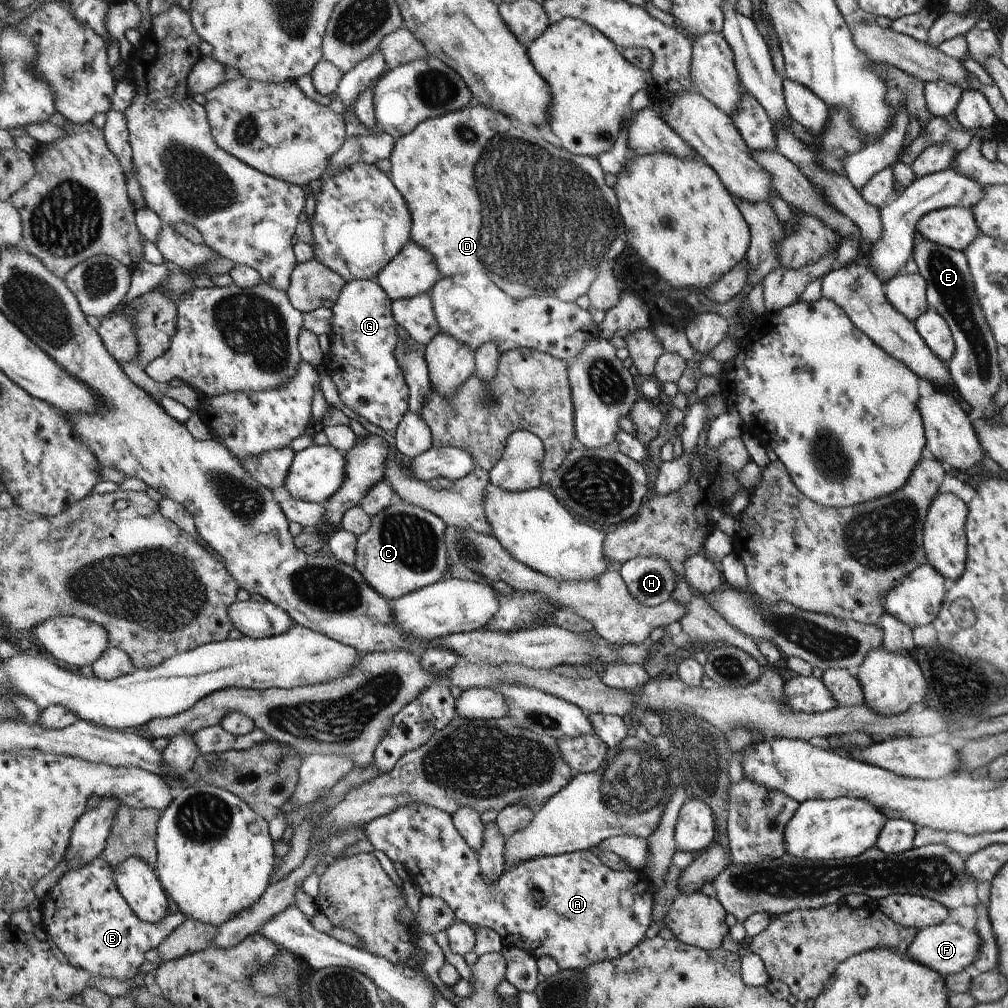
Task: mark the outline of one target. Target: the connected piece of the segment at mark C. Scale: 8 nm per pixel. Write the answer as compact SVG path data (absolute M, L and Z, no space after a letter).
M395 500L371 521L371 528L357 536L354 567L368 584L389 601L434 585L447 577L450 555L446 545L446 526L437 514Z

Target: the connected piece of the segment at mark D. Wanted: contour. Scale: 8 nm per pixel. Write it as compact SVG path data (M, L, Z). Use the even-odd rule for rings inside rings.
M468 105L466 108L422 121L411 133L395 139L389 159L392 164L390 179L408 202L413 216L411 241L428 249L435 256L441 276L474 276L478 280L490 278L496 286L516 299L544 295L544 292L562 284L570 270L576 270L580 266L592 270L612 267L627 243L636 249L640 260L646 262L653 270L653 274L658 274L661 279L668 281L671 288L704 288L714 284L740 261L746 260L746 250L748 244L751 244L751 230L748 230L747 219L742 218L741 210L736 208L719 174L700 156L680 158L678 155L665 152L634 155L627 159L624 168L617 173L615 186L608 188L604 184L605 172L602 172L600 164L594 157L573 155L564 148L556 148L540 137L540 132L534 128L524 132L516 128L503 114L496 114L482 106Z

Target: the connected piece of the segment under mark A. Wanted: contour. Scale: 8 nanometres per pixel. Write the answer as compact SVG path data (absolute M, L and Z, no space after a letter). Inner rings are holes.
M412 801L371 820L363 831L376 850L403 864L411 876L410 880L421 888L424 895L445 900L458 921L472 927L474 924L490 927L500 935L504 945L524 949L535 959L551 956L561 969L586 969L626 954L644 940L645 932L653 922L654 892L647 878L636 871L609 867L588 850L542 855L506 865L502 874L489 883L483 877L480 853L456 830L451 815L438 807Z

